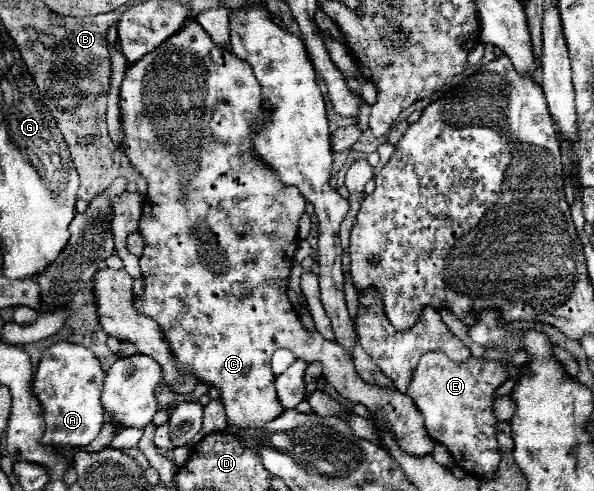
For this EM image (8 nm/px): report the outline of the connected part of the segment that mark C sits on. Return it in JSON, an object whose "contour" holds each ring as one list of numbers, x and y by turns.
{"contour":[[190,17,190,21,184,25,184,29,180,29,180,33,174,33,172,37,168,37,168,41,164,41,164,45,156,47,152,53,144,55,140,61,136,61,128,67,122,87,120,87,120,113,122,113,122,131,124,131,124,153,130,159,130,163,138,169,138,173,144,175,148,181,148,193,146,193,148,199,144,201,144,211,142,211,142,219,140,219,140,235,144,239,144,253,140,255,144,293,140,297,132,297,132,305,138,313,158,321,158,325,164,333,164,339,172,345,172,355,176,357,176,367,180,369,180,373,192,373,198,381,208,383,220,391,220,401,226,409,228,425,264,427,268,421,276,419,284,411,278,401,276,389,274,389,274,373,270,367,270,359,276,349,288,349,298,359,304,359,308,363,318,361,324,367,326,381,344,399,348,399,352,403,364,403,368,409,374,409,378,415,378,423,384,427,392,427,392,431,398,437,400,447,406,453,412,453,412,455,430,453,434,449,434,441,428,437,428,431,424,429,422,413,416,409,416,405,412,405,412,399,396,389,364,383,354,369,352,357,338,343,326,341,320,333,308,333,302,327,296,309,288,301,288,275,292,269,294,251,298,247,298,239,296,239,298,237,298,221,304,213,306,201,304,201,304,195,296,187,282,185,278,173,272,167,264,165,264,161,260,161,260,157,254,153,252,141,254,141,256,133,262,129,262,121,268,115,268,111,262,107,262,91,260,91,260,85,252,73,252,67,246,61,232,55,228,49,216,45,210,39,210,35,202,29,202,25,194,17]]}

